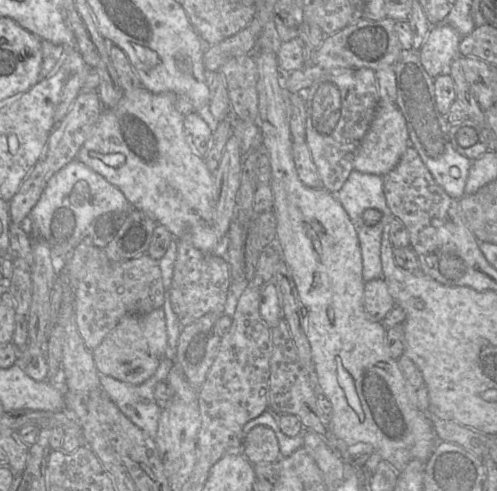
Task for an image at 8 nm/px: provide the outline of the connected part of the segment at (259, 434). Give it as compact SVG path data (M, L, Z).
M264 425L251 429L243 440L243 454L253 465L278 461L281 453L274 431Z

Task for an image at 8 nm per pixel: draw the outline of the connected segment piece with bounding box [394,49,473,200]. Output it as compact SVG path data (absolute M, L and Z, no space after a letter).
M419 50L403 51L394 65L396 75L396 104L405 117L410 145L419 153L423 163L433 176L435 182L454 199L461 199L467 182L471 159L458 153L449 141L450 124L442 115L436 104L434 78L423 67Z

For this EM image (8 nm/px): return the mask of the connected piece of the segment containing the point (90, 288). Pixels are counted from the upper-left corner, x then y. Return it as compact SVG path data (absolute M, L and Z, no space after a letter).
M92 246L76 293L74 313L78 332L89 351L93 351L126 314L147 314L162 308L164 289L159 261L148 254L119 262L110 261L104 249Z

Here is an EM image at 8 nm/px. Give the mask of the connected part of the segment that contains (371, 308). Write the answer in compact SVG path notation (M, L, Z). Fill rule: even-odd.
M383 278L370 280L364 284L363 306L367 316L376 322L382 322L395 306Z

